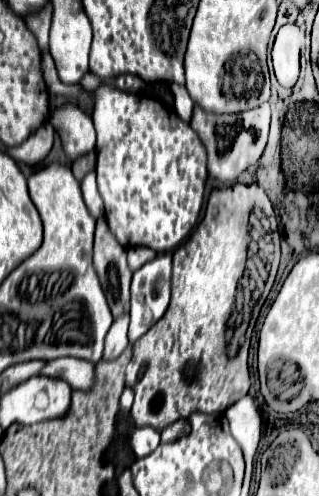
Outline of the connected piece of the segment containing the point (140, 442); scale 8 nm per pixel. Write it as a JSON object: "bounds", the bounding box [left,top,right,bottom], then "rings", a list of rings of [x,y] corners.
{"bounds":[129,427,159,459],"rings":[[[135,427],[129,435],[129,445],[135,457],[141,459],[159,445],[159,431],[155,431],[153,427]]]}

